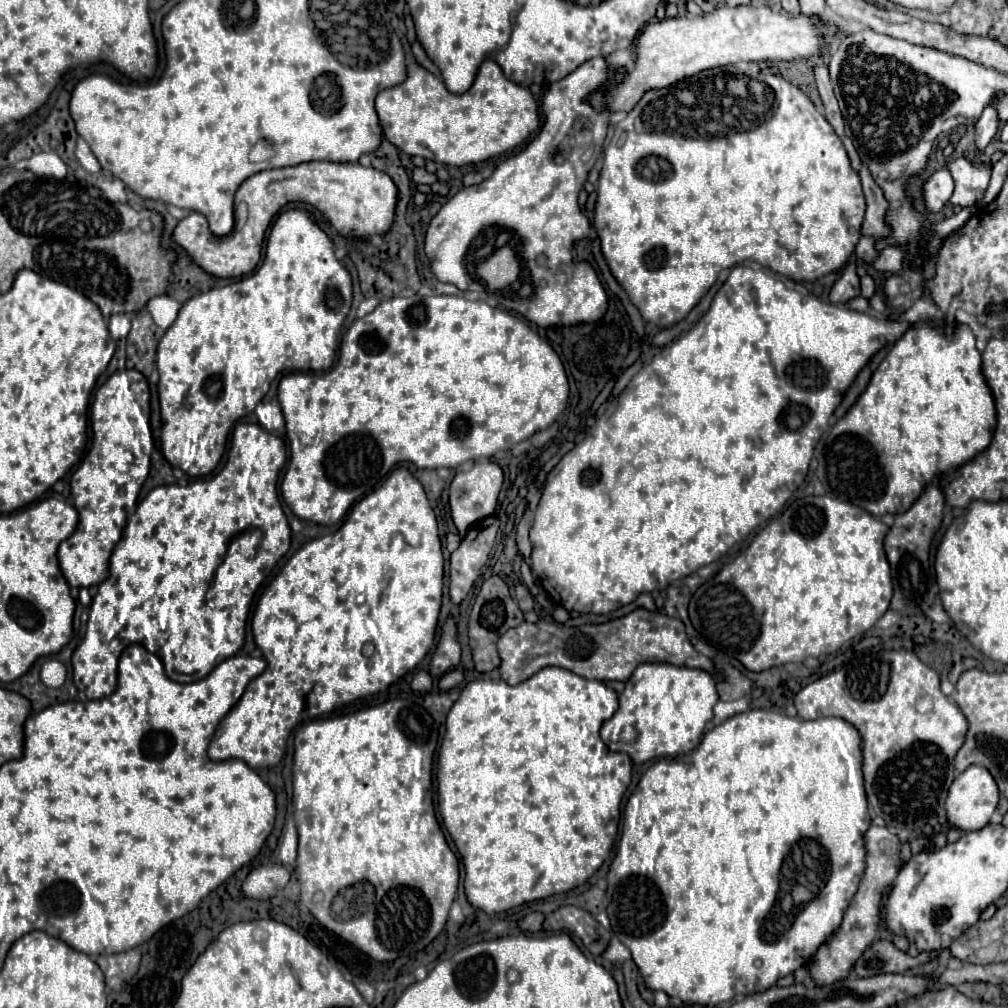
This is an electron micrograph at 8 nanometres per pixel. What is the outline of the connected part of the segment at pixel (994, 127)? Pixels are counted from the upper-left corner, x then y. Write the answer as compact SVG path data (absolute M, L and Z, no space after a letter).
M990 104L990 108L984 108L980 120L976 122L976 146L978 146L978 150L984 150L992 142L1000 124L1002 122L998 120L998 112L994 112L994 104Z

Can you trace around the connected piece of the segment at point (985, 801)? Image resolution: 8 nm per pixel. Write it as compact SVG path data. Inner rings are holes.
M970 766L950 786L950 792L946 798L948 822L962 832L980 830L990 822L990 818L998 806L998 800L1000 800L1000 792L998 792L998 786L994 784L994 778L990 776L990 772L986 772L986 768L982 768L982 766Z

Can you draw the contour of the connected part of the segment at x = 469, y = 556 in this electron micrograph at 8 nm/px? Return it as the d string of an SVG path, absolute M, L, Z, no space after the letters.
M488 516L468 528L464 540L450 556L450 598L460 604L474 586L480 568L488 560L488 552L498 532L498 518Z

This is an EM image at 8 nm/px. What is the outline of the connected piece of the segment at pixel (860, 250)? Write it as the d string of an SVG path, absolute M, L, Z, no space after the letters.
M862 236L854 254L858 258L862 258L866 264L874 264L874 260L880 256L880 252L874 248L874 244L878 244L878 240L874 240L872 236Z

